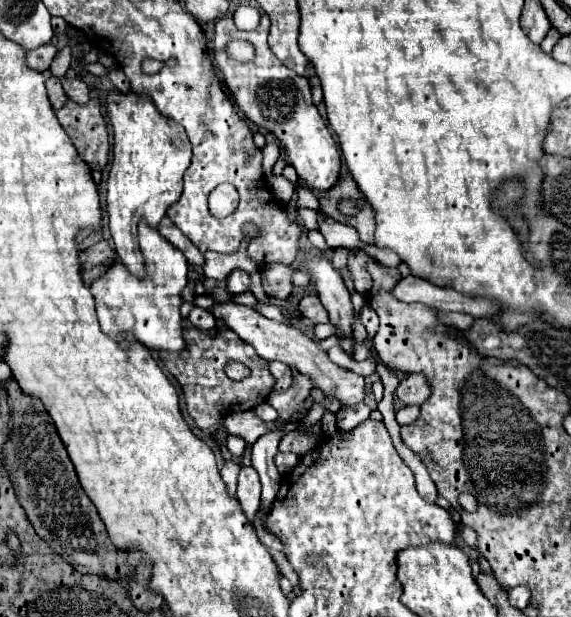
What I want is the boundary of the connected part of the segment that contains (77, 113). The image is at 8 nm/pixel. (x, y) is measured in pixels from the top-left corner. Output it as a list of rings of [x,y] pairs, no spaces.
[[[92,95],[90,103],[82,107],[76,101],[68,99],[66,105],[60,111],[56,111],[56,117],[68,133],[68,137],[72,139],[80,157],[88,163],[88,167],[104,169],[108,163],[110,145],[106,121],[100,111],[100,101]]]

